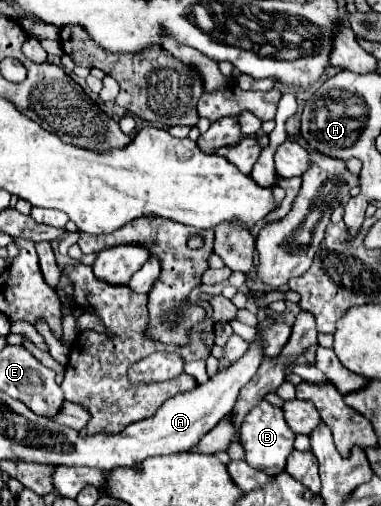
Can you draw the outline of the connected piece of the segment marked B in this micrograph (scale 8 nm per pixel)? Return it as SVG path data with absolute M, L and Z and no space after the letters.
M261 401L255 409L251 409L251 413L245 417L241 425L241 443L247 453L247 463L253 469L259 469L267 475L279 475L279 471L285 469L287 457L293 451L293 441L295 441L295 433L287 427L283 419L283 411L279 407L269 405L267 401Z

